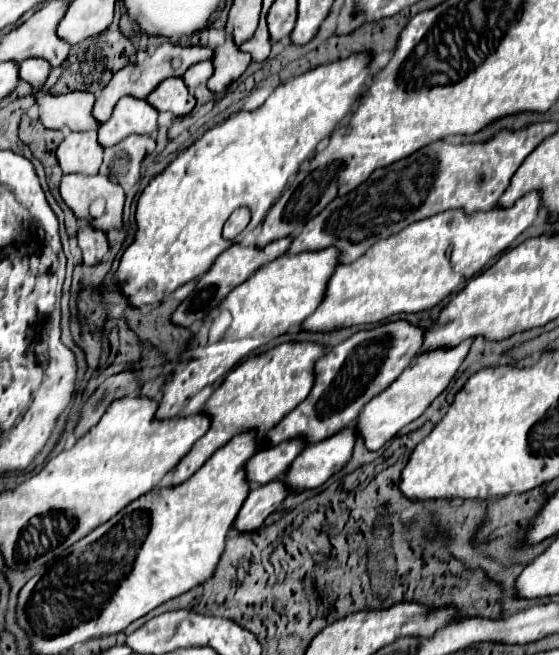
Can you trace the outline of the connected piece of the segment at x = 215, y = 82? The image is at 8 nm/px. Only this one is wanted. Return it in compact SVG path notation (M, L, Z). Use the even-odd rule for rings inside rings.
M228 36L228 40L214 50L214 58L212 58L214 74L208 80L208 88L212 92L224 92L230 82L234 82L242 76L242 72L250 64L250 60L252 58L246 52L242 52L240 48L236 48Z

